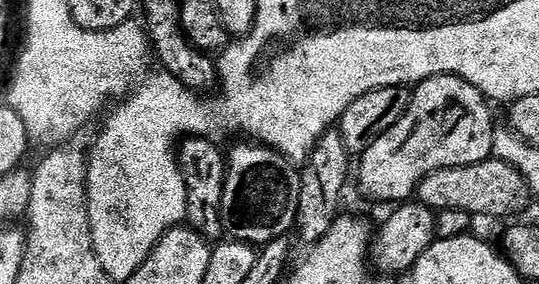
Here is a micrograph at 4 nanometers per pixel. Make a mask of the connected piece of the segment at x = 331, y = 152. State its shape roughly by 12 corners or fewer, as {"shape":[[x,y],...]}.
{"shape":[[340,132],[300,170],[296,228],[312,247],[337,222],[351,154]]}

